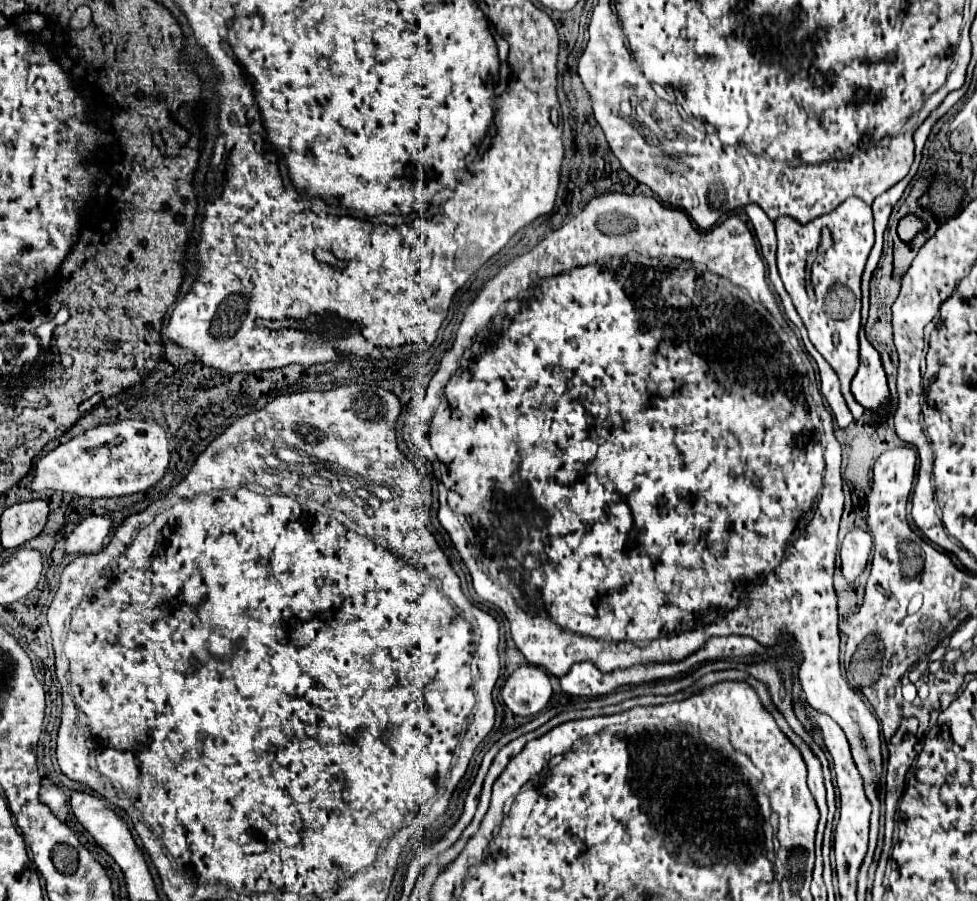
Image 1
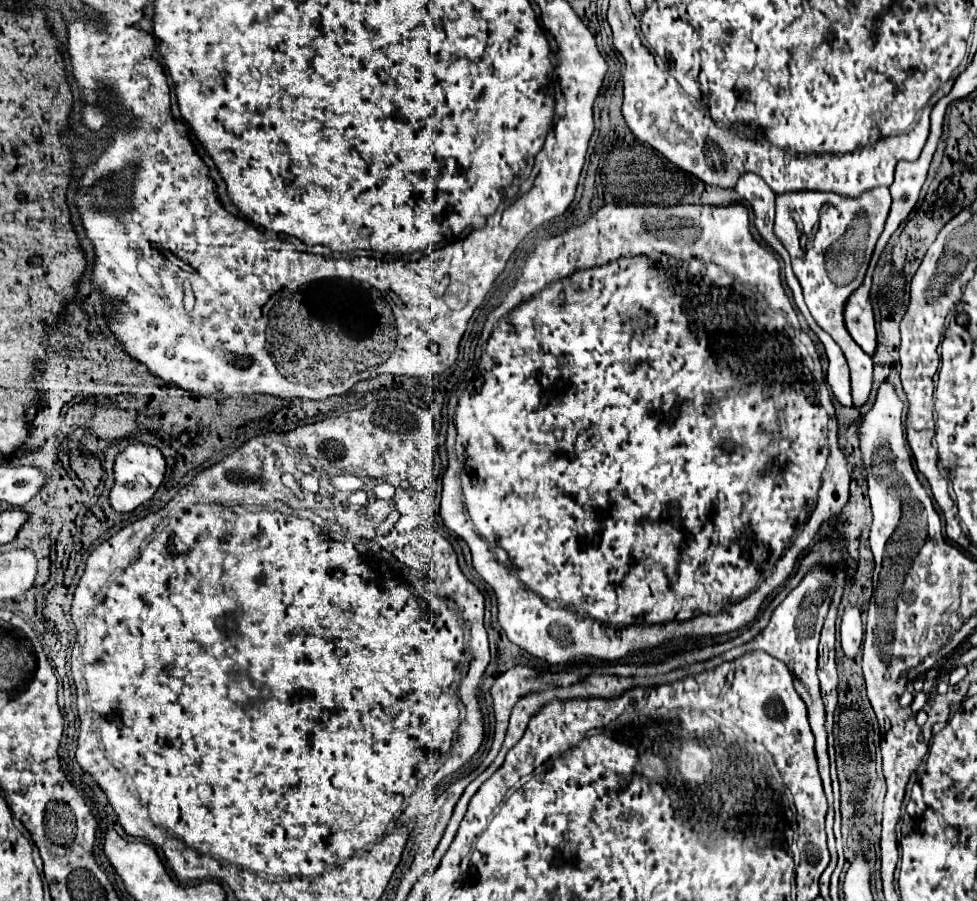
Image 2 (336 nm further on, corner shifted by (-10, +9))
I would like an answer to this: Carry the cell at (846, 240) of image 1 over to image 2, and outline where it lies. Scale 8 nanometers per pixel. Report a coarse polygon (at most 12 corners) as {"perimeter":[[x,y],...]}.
{"perimeter":[[879,186],[777,196],[787,248],[815,322],[851,368],[853,406],[873,362],[843,324],[891,206]]}

